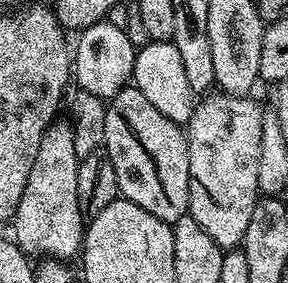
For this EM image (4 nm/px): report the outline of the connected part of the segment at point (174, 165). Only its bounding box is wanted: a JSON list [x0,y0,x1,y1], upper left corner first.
[103,86,189,226]

